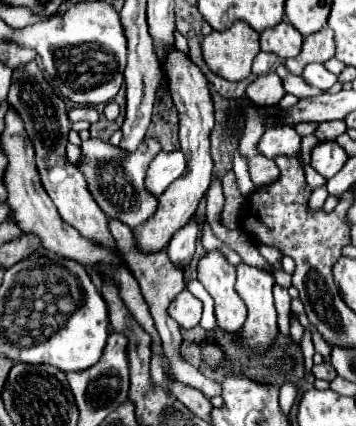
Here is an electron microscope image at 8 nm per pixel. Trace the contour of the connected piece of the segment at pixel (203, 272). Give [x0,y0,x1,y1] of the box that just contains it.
[198,250,246,334]

